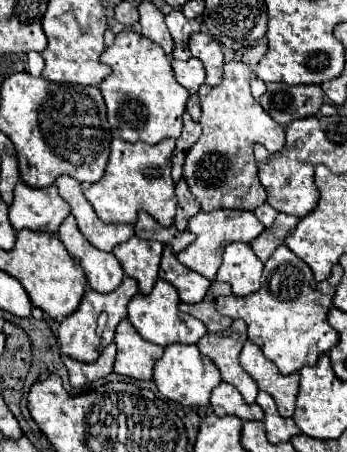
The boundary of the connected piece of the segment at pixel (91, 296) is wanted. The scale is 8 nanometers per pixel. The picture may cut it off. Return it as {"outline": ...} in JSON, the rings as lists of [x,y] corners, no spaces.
{"outline":[[[124,276],[122,284],[110,294],[100,294],[94,290],[84,292],[78,310],[64,318],[58,326],[60,352],[80,362],[94,362],[100,354],[100,348],[114,341],[116,326],[126,318],[126,306],[134,294],[138,294],[138,282],[130,276]]]}

